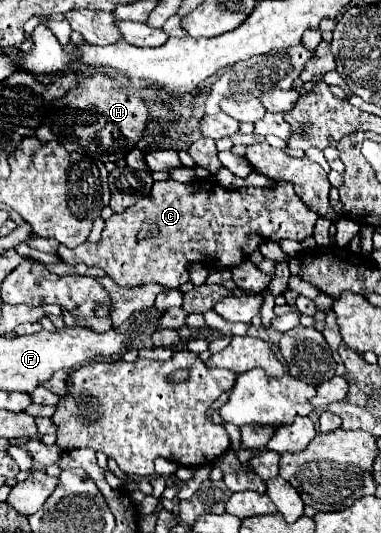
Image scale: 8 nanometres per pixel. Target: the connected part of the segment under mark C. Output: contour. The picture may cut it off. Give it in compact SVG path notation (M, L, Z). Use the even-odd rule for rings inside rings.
M198 178L188 184L180 184L174 180L162 180L154 182L152 192L144 198L140 198L134 206L120 214L112 214L106 220L106 228L102 232L102 240L98 244L84 242L76 248L66 248L64 244L58 246L58 256L64 264L86 264L86 266L98 266L108 272L108 276L124 288L132 288L138 284L162 284L166 288L180 288L188 282L188 264L192 262L204 262L208 268L234 268L258 246L266 240L280 242L284 238L302 242L306 236L312 236L314 224L318 220L318 214L296 198L296 192L288 182L278 182L276 190L266 188L240 188L240 190L226 190L222 188L214 178Z

